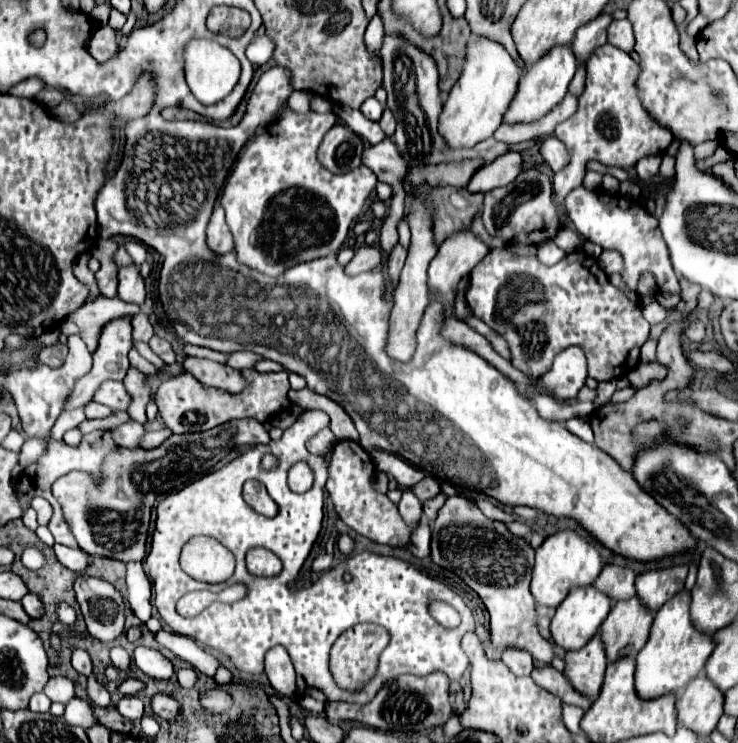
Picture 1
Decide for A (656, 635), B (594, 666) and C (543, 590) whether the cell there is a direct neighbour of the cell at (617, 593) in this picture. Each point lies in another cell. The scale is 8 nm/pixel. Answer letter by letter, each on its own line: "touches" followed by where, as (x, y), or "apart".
A: apart
B: apart
C: touches (598, 575)

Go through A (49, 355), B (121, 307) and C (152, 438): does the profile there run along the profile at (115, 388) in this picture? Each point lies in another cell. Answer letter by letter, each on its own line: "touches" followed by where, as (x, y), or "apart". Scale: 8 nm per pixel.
A: apart
B: apart
C: apart

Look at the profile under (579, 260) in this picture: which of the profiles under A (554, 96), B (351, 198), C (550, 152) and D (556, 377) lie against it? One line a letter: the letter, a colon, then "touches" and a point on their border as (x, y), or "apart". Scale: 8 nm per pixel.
A: apart
B: apart
C: apart
D: touches (562, 351)

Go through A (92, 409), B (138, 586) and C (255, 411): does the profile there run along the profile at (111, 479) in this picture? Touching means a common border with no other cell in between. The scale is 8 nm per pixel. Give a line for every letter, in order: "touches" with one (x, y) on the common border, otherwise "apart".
A: apart
B: touches (134, 561)
C: touches (219, 425)

